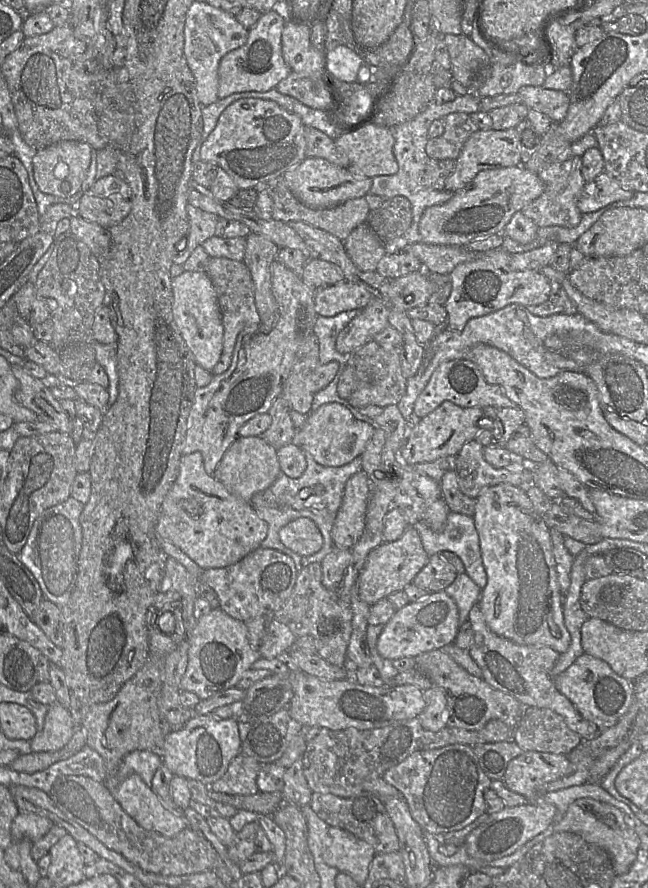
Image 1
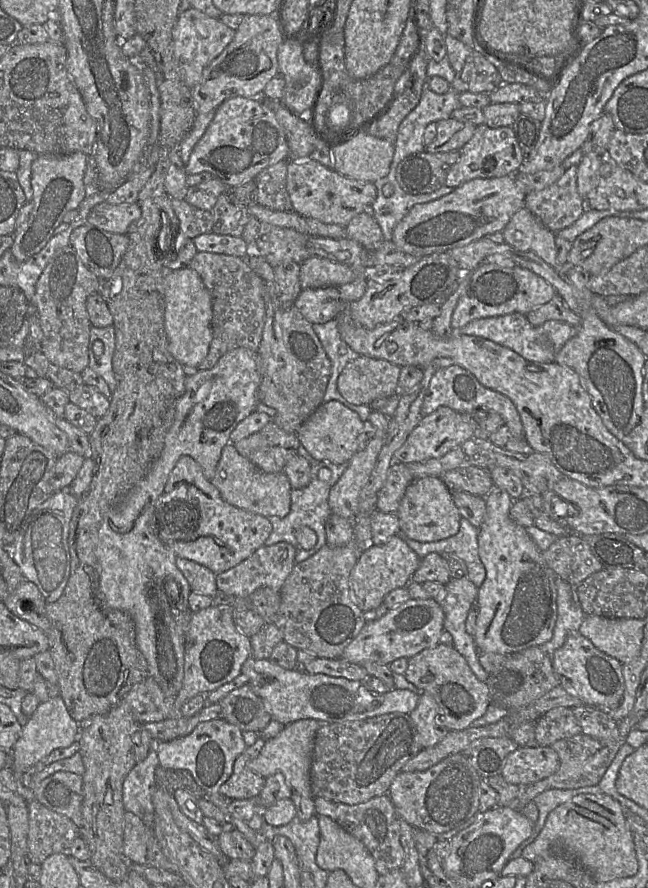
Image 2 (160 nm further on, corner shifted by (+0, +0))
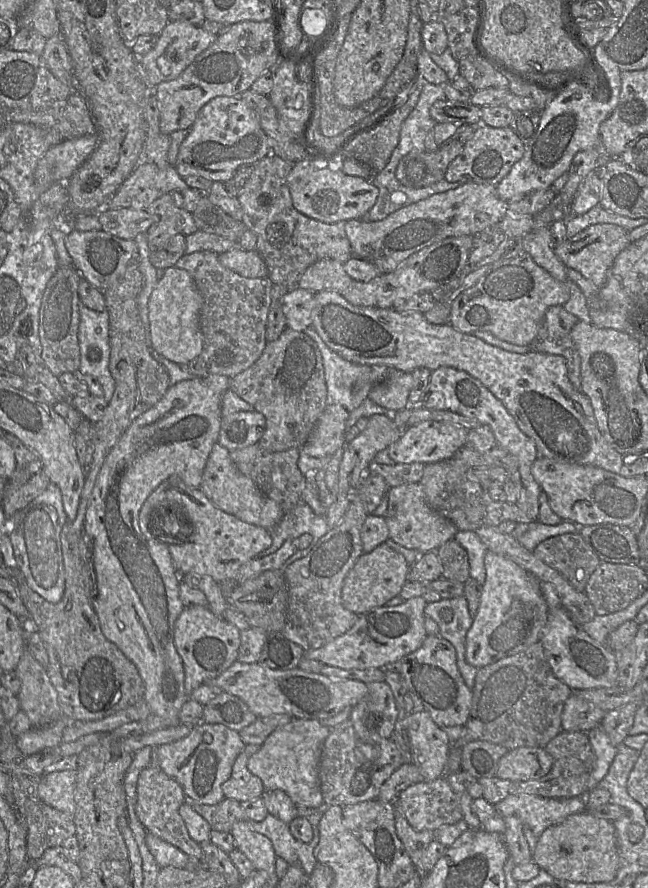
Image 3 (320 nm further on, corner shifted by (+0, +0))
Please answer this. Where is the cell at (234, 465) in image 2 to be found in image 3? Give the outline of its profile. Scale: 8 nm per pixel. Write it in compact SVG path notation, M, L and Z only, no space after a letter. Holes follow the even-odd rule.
M219 442L213 445L207 459L200 490L217 508L242 521L263 527L269 532L285 514L276 501L266 496L253 480L237 469L230 457L230 451Z

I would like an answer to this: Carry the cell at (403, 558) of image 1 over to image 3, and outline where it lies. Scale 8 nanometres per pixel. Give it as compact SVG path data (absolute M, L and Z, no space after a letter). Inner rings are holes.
M385 542L371 552L362 553L343 580L341 591L343 607L356 615L361 615L384 606L387 601L399 595L403 585L408 581L409 570L410 565L404 556Z

